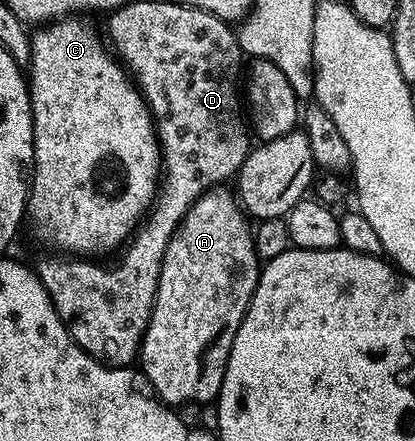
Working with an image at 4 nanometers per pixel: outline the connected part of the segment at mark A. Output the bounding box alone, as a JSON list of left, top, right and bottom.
[139,188,259,408]

